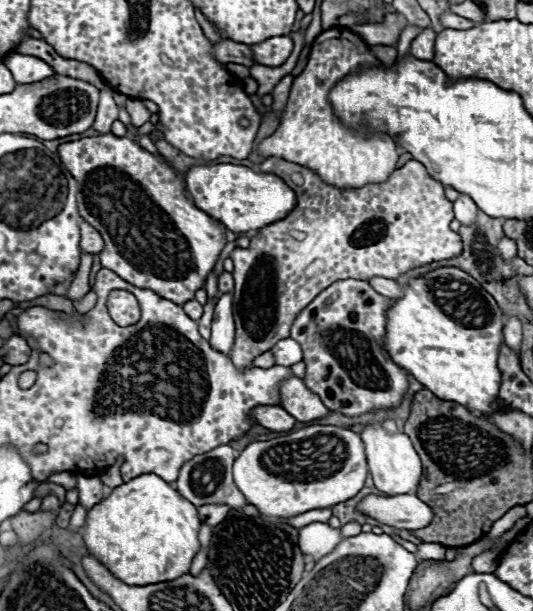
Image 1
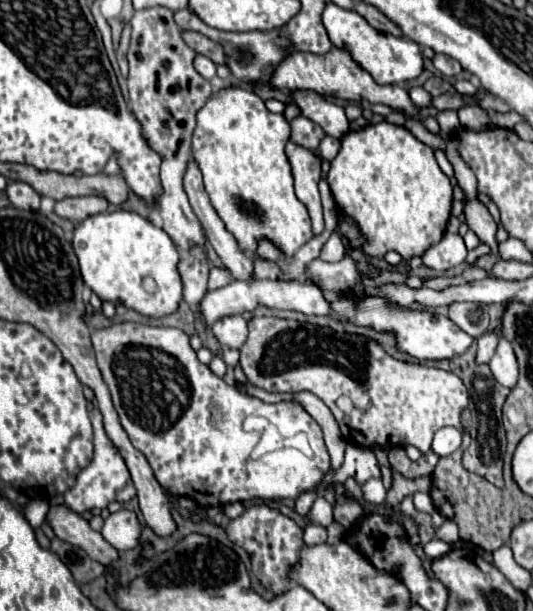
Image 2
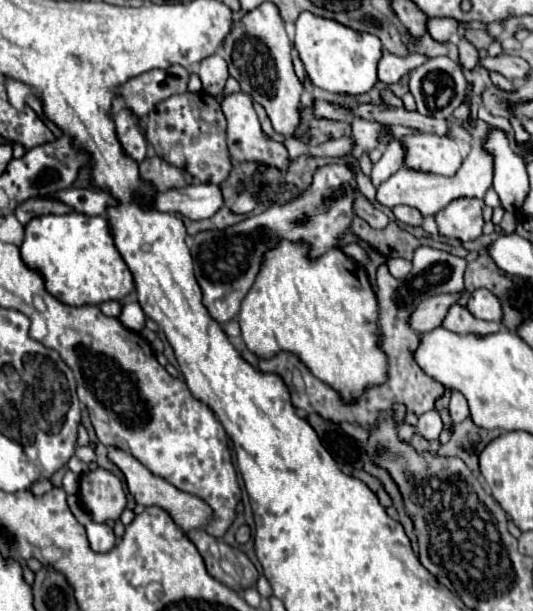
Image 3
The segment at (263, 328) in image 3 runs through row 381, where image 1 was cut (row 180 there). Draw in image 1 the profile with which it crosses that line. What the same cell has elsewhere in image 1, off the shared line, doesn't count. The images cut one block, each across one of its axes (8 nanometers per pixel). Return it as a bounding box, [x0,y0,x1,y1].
[258,26,396,190]

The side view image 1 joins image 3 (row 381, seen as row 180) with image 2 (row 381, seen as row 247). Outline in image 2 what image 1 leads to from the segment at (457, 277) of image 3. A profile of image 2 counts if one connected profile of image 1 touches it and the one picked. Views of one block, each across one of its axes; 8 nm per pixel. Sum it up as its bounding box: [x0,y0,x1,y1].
[240,316,468,452]

